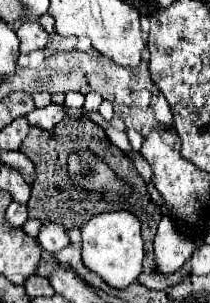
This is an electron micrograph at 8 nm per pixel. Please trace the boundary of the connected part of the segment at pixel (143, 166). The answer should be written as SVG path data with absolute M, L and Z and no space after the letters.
M129 153L129 159L137 167L137 173L145 179L145 183L151 183L151 167L149 167L149 163L139 153Z

